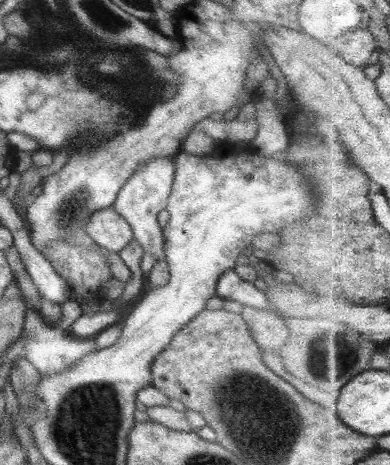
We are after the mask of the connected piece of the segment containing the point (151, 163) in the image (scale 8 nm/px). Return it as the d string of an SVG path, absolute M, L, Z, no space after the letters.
M174 155L167 157L152 157L142 163L122 189L114 202L114 209L128 222L133 230L133 238L142 246L144 252L152 254L152 258L166 259L164 253L163 228L158 223L158 214L167 208L172 191L176 161Z

